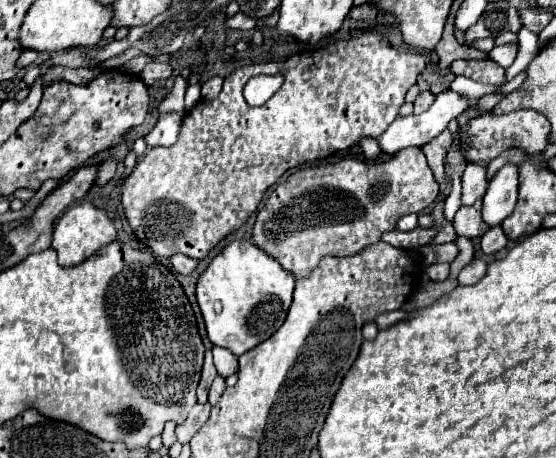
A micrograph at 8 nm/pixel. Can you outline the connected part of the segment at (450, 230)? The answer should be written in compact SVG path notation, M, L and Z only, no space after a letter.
M445 199L439 201L433 212L431 213L434 224L433 227L438 229L437 235L432 240L431 244L443 244L447 242L455 242L455 238L457 237L453 224L449 223L443 215L443 207L445 204Z

